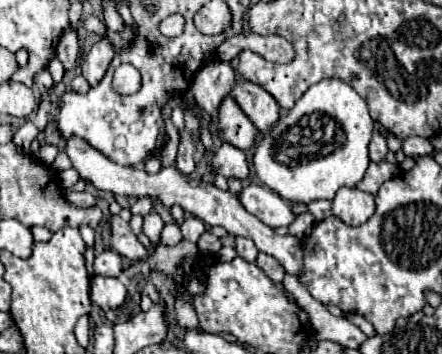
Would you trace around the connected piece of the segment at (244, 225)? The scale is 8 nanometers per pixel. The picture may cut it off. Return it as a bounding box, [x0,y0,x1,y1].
[65,137,303,279]

